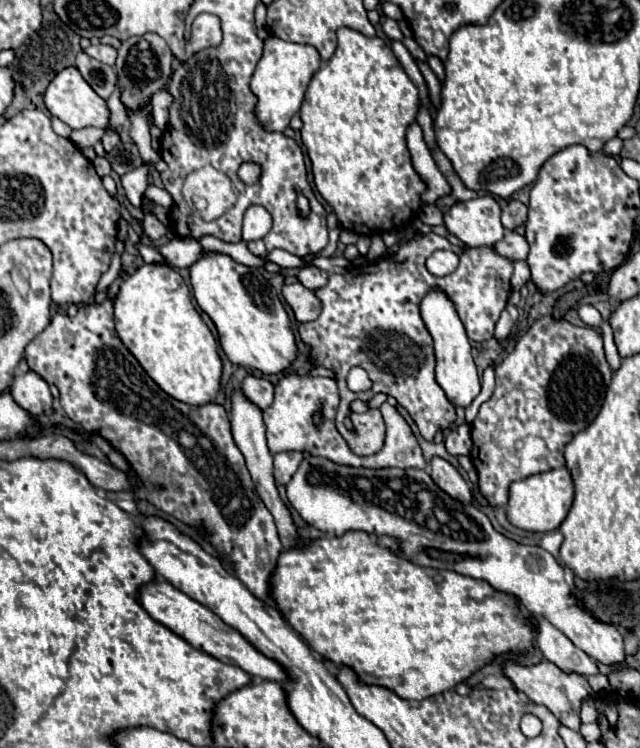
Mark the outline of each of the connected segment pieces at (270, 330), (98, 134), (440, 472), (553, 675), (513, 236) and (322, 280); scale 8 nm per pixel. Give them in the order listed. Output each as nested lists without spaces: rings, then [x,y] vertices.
[[[205,253],[191,267],[191,285],[193,285],[193,293],[195,293],[199,307],[213,319],[217,333],[219,333],[219,343],[231,363],[261,371],[263,375],[277,375],[295,361],[297,343],[295,343],[295,335],[291,331],[289,315],[287,315],[279,295],[269,285],[269,281],[261,275],[259,269],[249,269],[245,265],[239,265],[223,253]]]
[[[85,127],[85,129],[79,129],[79,131],[71,133],[71,141],[79,149],[93,147],[97,141],[101,141],[101,137],[103,137],[103,129],[97,129],[97,127]]]
[[[433,457],[431,461],[431,477],[435,479],[435,483],[455,501],[459,503],[471,503],[471,489],[465,483],[465,479],[459,475],[459,471],[445,459],[441,457]]]
[[[509,661],[509,663],[505,663],[505,673],[515,683],[515,687],[519,691],[523,691],[531,701],[545,705],[565,727],[579,731],[581,705],[583,705],[583,701],[589,701],[595,697],[587,679],[583,679],[581,675],[575,675],[575,673],[563,673],[559,667],[555,667],[549,661],[541,661],[539,665],[531,665],[531,667],[521,667],[521,665]]]
[[[505,231],[505,237],[493,245],[495,251],[511,261],[515,259],[527,259],[529,253],[529,243],[523,235],[519,235],[517,231]]]
[[[309,265],[309,267],[303,267],[301,271],[299,271],[299,281],[307,287],[307,289],[319,289],[319,287],[323,287],[325,283],[327,283],[327,279],[329,279],[329,275],[325,273],[325,271],[321,271],[319,267],[315,267],[315,265]]]

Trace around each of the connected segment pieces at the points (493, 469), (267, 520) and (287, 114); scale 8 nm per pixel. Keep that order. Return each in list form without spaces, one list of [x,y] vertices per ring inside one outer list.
[[[541,317],[517,341],[513,353],[509,353],[495,367],[495,375],[497,387],[489,401],[479,407],[475,427],[471,423],[471,461],[479,473],[479,491],[483,497],[491,507],[505,507],[509,499],[509,485],[513,481],[565,465],[565,445],[593,423],[603,405],[605,391],[611,383],[613,373],[605,361],[603,339],[593,327],[577,327],[567,319]]]
[[[115,297],[105,299],[103,303],[81,305],[75,317],[57,313],[47,329],[27,345],[25,357],[29,367],[43,375],[47,383],[57,385],[61,391],[61,407],[73,423],[83,427],[87,433],[101,435],[125,455],[151,505],[191,527],[199,527],[199,523],[203,523],[211,545],[233,567],[235,575],[247,585],[247,589],[257,599],[277,609],[271,597],[271,573],[275,571],[283,545],[277,537],[273,515],[267,511],[259,495],[253,493],[255,485],[245,467],[245,457],[233,441],[227,411],[217,403],[193,407],[161,391],[115,333],[113,301]]]
[[[269,37],[263,47],[263,57],[257,63],[257,69],[251,79],[251,91],[257,95],[257,115],[267,131],[283,131],[291,117],[299,113],[303,95],[313,73],[321,65],[321,55],[313,45],[291,43],[279,37]]]

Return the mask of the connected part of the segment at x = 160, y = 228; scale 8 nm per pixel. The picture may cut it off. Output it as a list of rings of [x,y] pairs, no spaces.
[[[145,215],[145,219],[143,219],[143,227],[145,227],[145,233],[147,233],[153,241],[167,233],[167,225],[163,225],[155,215]]]

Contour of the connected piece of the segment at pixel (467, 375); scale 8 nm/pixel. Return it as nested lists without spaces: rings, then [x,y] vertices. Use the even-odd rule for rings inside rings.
[[[435,289],[429,291],[421,303],[421,315],[423,321],[435,341],[435,379],[439,383],[439,387],[445,391],[447,399],[457,405],[457,407],[469,407],[471,401],[475,399],[475,395],[479,395],[481,385],[479,385],[479,375],[477,375],[477,367],[473,363],[471,357],[471,345],[469,345],[469,337],[465,333],[465,327],[453,307],[453,303],[443,295],[443,291]]]

